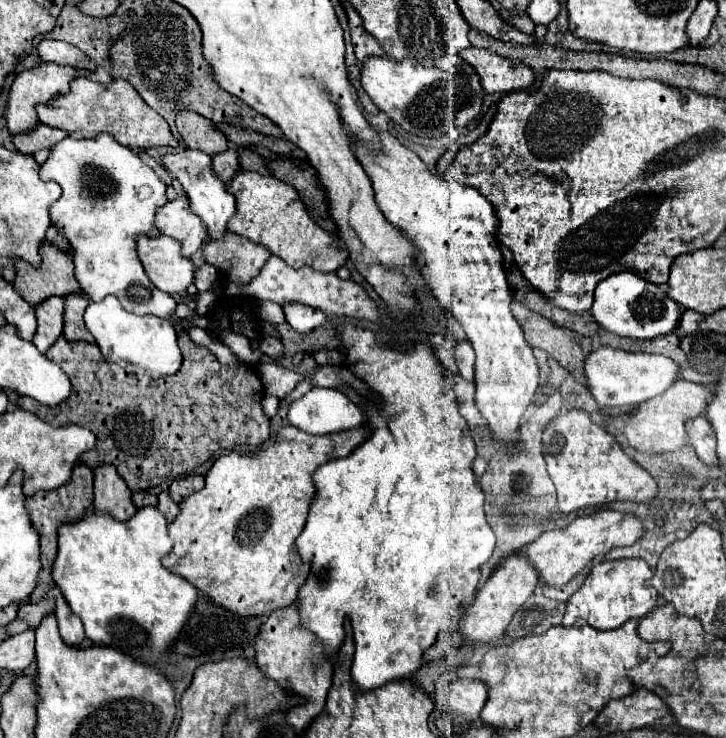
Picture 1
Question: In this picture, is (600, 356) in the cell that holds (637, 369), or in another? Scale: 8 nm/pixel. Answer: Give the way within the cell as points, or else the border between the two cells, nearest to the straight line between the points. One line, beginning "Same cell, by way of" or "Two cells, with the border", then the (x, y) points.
Same cell, by way of (618, 362)

